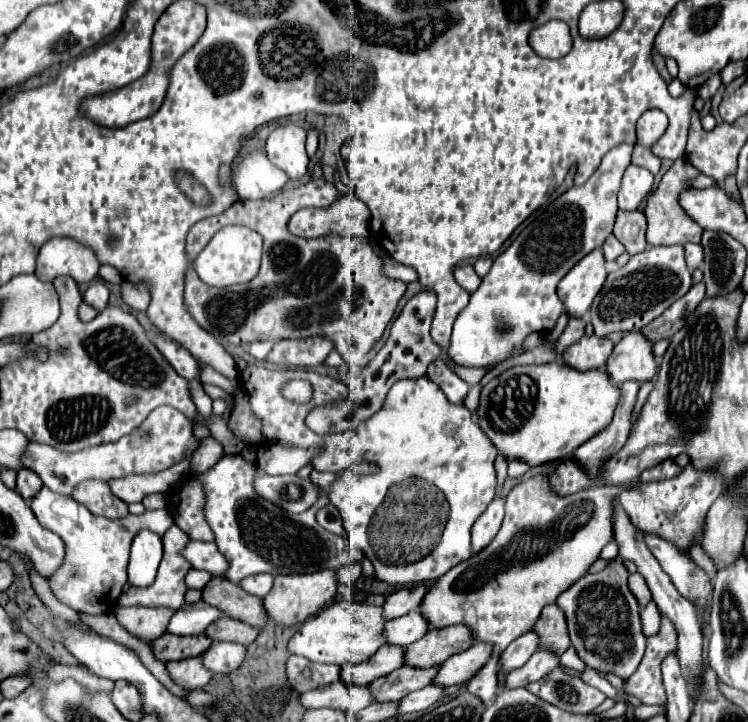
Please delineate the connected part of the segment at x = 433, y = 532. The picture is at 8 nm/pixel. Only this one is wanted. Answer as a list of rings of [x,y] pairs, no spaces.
[[[428,376],[404,378],[390,388],[384,406],[364,420],[356,428],[356,434],[362,438],[364,458],[376,462],[380,472],[372,478],[340,472],[340,478],[332,484],[330,502],[344,518],[350,544],[372,560],[376,576],[388,584],[412,586],[436,580],[460,564],[460,560],[468,560],[472,554],[472,526],[492,502],[498,486],[494,470],[498,450],[490,444],[482,428],[472,422],[470,410],[454,406]]]

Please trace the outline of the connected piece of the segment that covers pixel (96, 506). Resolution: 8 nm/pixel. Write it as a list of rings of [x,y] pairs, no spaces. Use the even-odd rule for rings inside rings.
[[[100,482],[80,484],[80,488],[72,494],[72,498],[84,504],[96,516],[104,516],[110,520],[128,516],[128,506],[120,498],[116,498],[106,484]]]

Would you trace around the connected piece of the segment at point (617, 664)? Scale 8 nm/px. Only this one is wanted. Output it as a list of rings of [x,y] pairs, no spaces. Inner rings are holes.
[[[614,558],[602,572],[584,574],[556,602],[566,614],[572,646],[588,668],[602,674],[612,672],[622,680],[636,672],[644,656],[646,636],[640,622],[640,604],[628,588],[628,570],[622,560]]]

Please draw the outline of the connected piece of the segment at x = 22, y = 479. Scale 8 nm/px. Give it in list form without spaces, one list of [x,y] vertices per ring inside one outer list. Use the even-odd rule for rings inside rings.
[[[18,470],[18,480],[16,480],[16,492],[24,498],[30,500],[32,496],[36,496],[36,492],[40,492],[42,488],[42,480],[36,472],[32,470]]]

